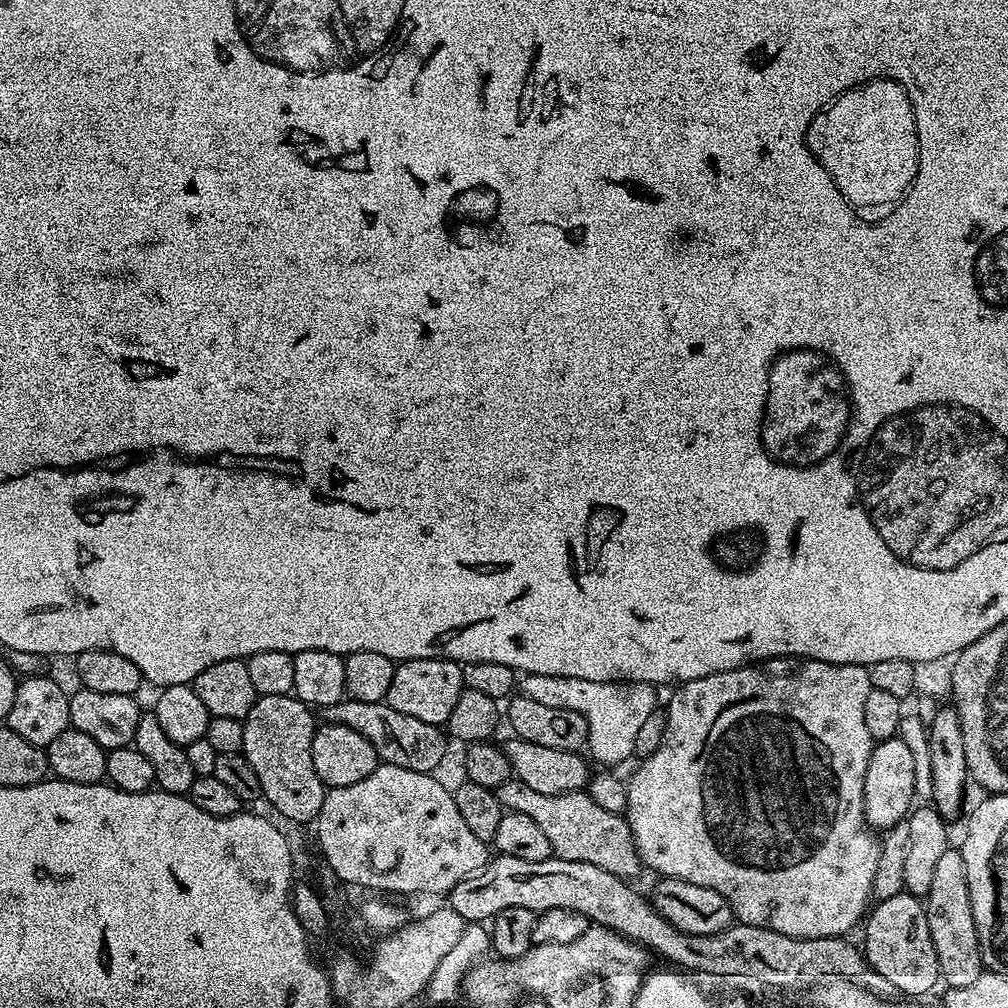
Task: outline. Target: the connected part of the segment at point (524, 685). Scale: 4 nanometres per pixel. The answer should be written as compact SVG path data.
M550 674L525 675L518 684L523 695L534 698L534 702L542 702L542 706L558 706L566 710L574 710L582 714L588 723L587 751L592 752L591 759L597 760L600 766L616 766L627 756L634 753L634 738L644 719L651 712L657 711L657 689L650 684L637 680L631 682L590 682L582 678L562 678Z

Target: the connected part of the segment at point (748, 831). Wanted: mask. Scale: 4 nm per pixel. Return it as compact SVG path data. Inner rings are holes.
M781 656L755 664L745 664L742 668L734 670L726 670L718 674L710 674L706 678L694 678L693 680L685 680L675 689L676 692L672 696L672 701L666 707L666 734L662 738L662 746L658 746L658 750L654 750L654 754L643 757L639 761L640 769L631 777L627 777L628 786L628 810L626 819L632 837L634 838L634 846L640 855L641 865L645 869L653 868L660 878L669 880L681 880L682 882L694 882L694 886L710 886L714 890L718 890L718 894L722 894L722 898L726 898L726 902L730 902L733 917L739 923L749 924L750 926L758 926L759 928L769 928L778 934L786 934L793 936L799 940L806 938L830 938L831 936L839 936L841 938L849 935L848 931L859 925L865 919L866 913L869 911L870 903L868 899L873 899L874 876L878 869L878 860L881 848L881 841L874 838L873 829L868 827L867 820L864 819L864 783L866 782L866 766L870 762L870 754L874 747L874 741L870 730L866 730L866 694L870 694L870 678L868 677L868 669L863 664L831 664L830 662L822 662L821 660L805 660L803 658L793 658L791 656Z

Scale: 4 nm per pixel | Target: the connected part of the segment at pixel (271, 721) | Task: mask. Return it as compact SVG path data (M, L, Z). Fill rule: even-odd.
M294 694L287 696L257 696L244 722L243 755L254 766L258 782L262 782L262 797L272 803L280 816L296 824L311 825L322 810L325 786L314 770L310 746L318 727L313 709Z

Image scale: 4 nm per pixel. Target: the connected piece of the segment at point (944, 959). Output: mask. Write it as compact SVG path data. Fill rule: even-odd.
M949 846L940 856L934 869L934 879L924 904L924 913L930 926L930 938L934 942L934 954L938 954L941 981L948 988L970 986L985 972L978 946L978 930L974 926L974 914L970 906L970 886L966 882L966 862L962 862L959 847Z

